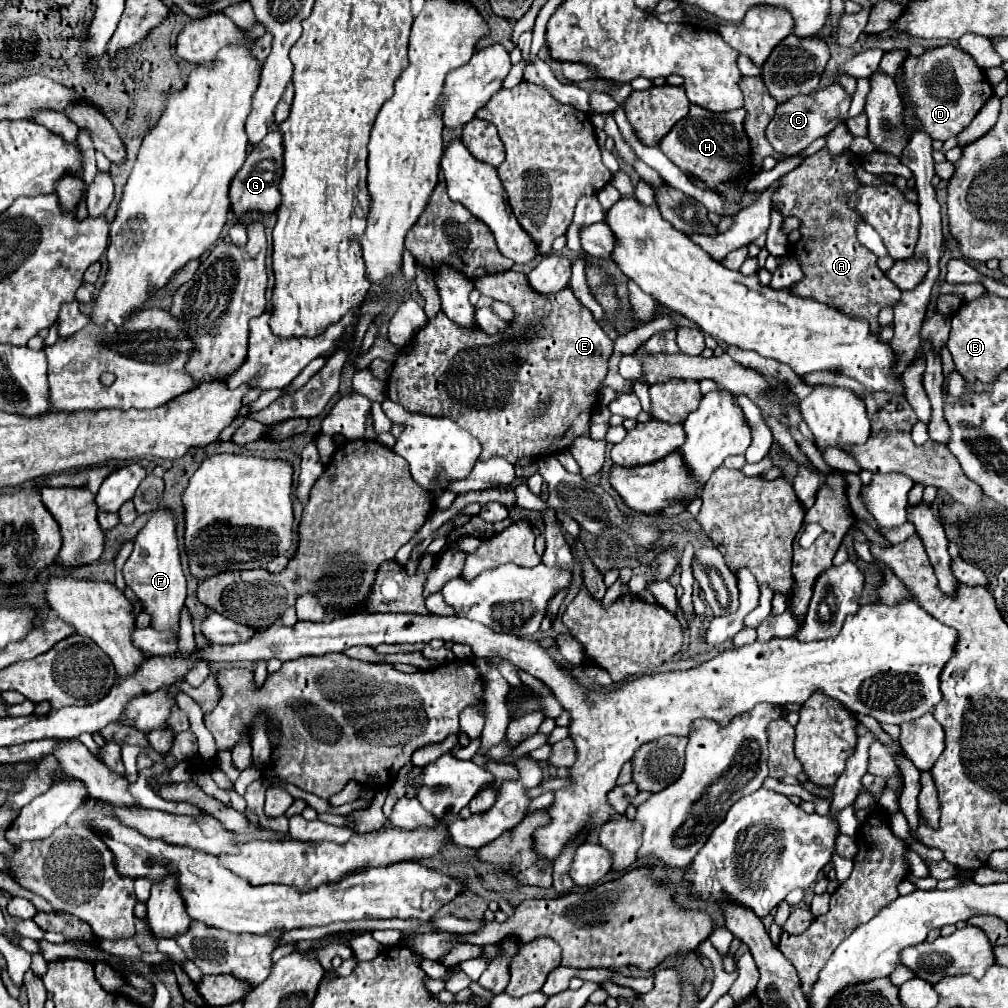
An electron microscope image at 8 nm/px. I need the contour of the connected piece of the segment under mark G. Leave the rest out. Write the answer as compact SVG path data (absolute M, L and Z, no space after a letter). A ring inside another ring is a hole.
M269 132L247 156L243 168L235 174L235 178L229 184L229 206L231 212L237 216L237 220L243 218L243 214L257 212L257 214L271 214L279 206L279 180L283 172L283 138L277 132Z

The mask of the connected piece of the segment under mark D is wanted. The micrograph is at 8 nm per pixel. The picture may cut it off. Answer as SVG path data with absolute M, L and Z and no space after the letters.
M951 44L925 50L921 56L909 56L903 62L903 88L909 102L909 106L903 108L907 138L911 138L915 130L921 130L931 136L931 140L941 142L965 130L981 106L993 96L993 88L983 70L969 54Z

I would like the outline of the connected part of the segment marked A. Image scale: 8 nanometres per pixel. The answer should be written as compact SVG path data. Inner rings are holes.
M823 148L779 180L771 202L783 216L795 216L801 222L801 238L791 244L789 254L799 260L803 278L791 286L791 294L823 302L851 318L867 320L871 332L877 334L881 328L877 320L879 310L885 306L893 308L901 298L901 290L879 270L877 256L857 240L857 224L863 218L847 204L847 194L861 186L855 176L855 170L861 166L863 158L857 154L841 152L831 156Z

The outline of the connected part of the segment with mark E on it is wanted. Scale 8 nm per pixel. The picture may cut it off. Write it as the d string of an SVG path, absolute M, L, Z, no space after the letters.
M503 272L503 274L495 274L495 276L485 276L479 278L475 282L475 288L481 294L491 296L493 300L501 300L507 302L515 308L515 320L509 324L507 332L501 332L499 336L489 336L485 332L467 332L461 328L455 328L455 324L443 314L439 312L435 318L429 320L429 324L413 338L413 340L401 348L399 358L393 364L391 376L389 376L389 384L387 384L387 396L391 400L395 400L397 404L401 404L403 408L407 408L409 412L423 412L423 414L431 414L431 416L443 416L443 418L451 418L455 420L461 428L467 428L473 436L479 438L479 442L483 444L483 456L481 460L489 460L489 458L505 458L511 464L515 464L519 458L537 458L537 456L547 456L547 454L555 454L561 452L565 448L571 446L571 442L579 436L589 436L589 418L593 414L593 408L599 400L599 392L603 390L603 380L607 376L607 364L609 364L609 356L613 352L613 342L611 338L601 330L601 326L595 322L595 318L591 316L591 312L587 308L583 308L583 304L579 300L575 300L575 294L571 292L571 288L563 288L563 292L557 292L555 296L535 296L529 292L529 288L525 286L525 274L521 272Z

